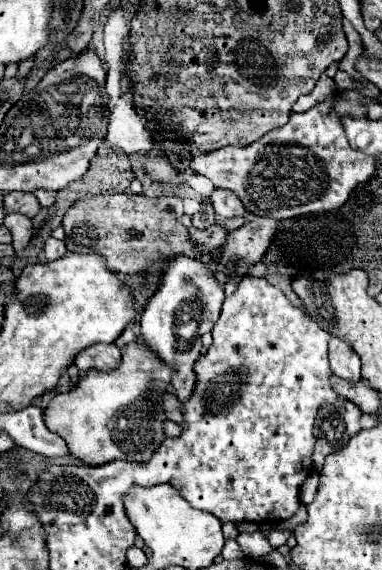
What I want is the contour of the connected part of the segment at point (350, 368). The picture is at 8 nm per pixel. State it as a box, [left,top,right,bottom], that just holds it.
[329,338,361,382]

